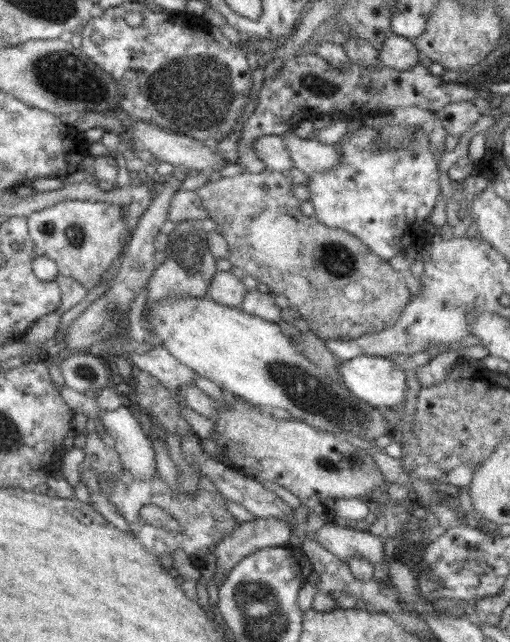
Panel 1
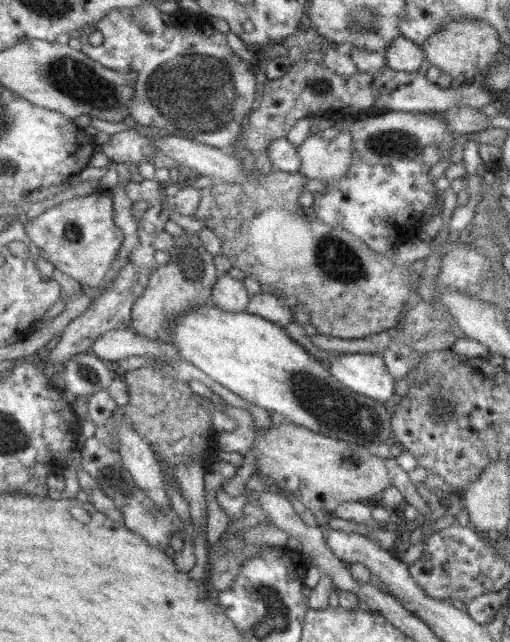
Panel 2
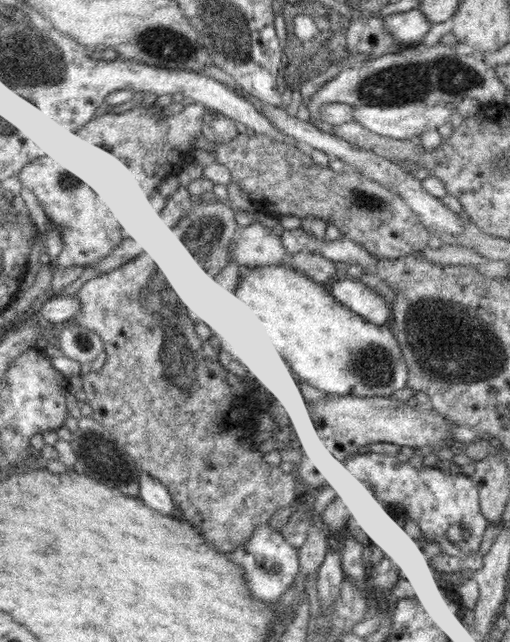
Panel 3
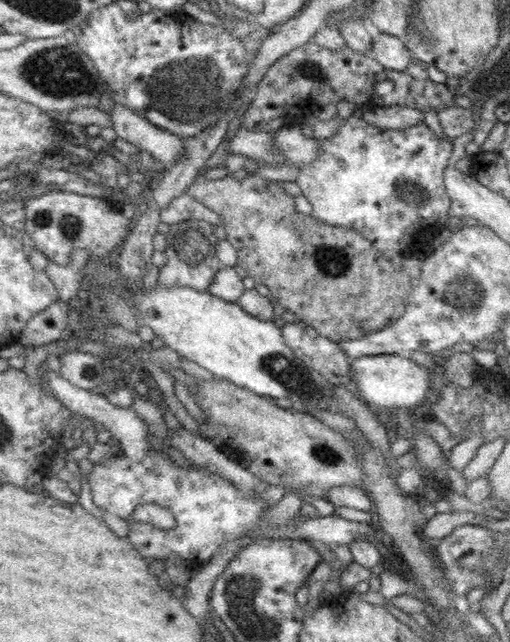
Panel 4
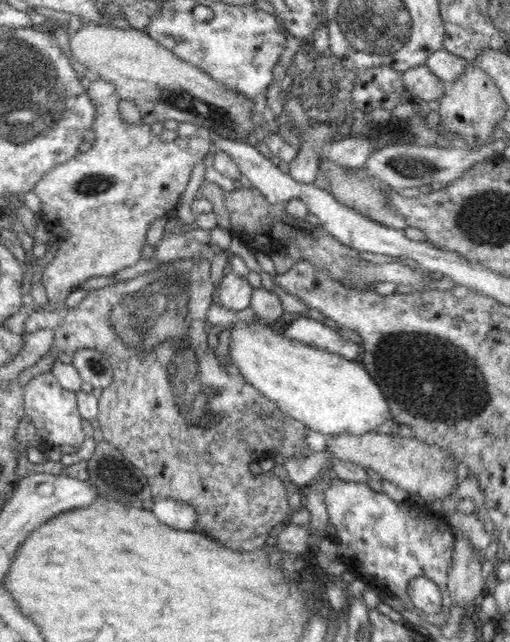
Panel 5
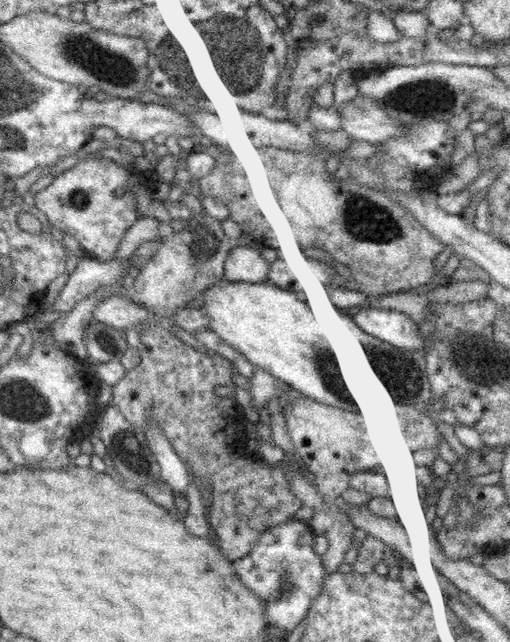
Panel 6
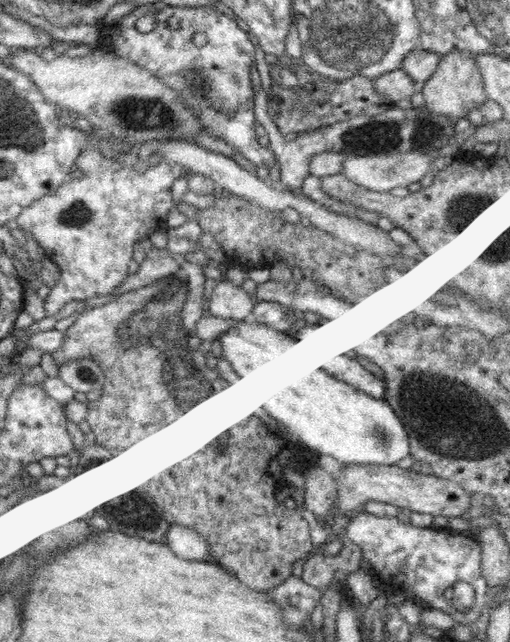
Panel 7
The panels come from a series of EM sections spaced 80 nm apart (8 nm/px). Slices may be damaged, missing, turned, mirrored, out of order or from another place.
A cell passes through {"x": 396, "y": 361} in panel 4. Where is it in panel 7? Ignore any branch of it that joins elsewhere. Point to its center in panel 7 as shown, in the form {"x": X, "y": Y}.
{"x": 336, "y": 364}

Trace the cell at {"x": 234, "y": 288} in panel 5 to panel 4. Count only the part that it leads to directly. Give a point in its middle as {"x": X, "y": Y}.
{"x": 227, "y": 285}

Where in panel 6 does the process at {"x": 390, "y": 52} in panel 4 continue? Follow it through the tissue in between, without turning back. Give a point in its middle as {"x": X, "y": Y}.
{"x": 444, "y": 12}

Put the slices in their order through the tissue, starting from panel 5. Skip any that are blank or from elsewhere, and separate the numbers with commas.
5, 7, 3, 6, 2, 1, 4

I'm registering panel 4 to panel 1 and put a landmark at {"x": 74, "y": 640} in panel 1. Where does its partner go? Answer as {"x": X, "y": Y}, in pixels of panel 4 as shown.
{"x": 61, "y": 635}

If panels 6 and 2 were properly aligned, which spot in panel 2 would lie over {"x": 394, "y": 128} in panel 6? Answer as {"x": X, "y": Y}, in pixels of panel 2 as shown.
{"x": 362, "y": 172}

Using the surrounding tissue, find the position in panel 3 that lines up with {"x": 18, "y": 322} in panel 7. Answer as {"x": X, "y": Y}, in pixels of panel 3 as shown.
{"x": 19, "y": 289}

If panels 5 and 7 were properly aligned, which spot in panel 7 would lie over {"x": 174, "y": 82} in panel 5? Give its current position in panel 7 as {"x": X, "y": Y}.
{"x": 149, "y": 100}

